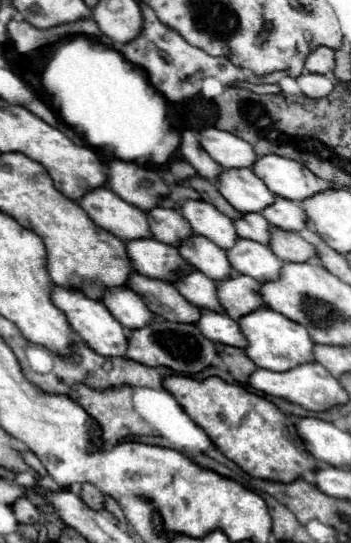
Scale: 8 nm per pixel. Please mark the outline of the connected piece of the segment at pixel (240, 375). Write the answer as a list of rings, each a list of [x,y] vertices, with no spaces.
[[[233,346],[233,354],[231,354],[231,356],[225,354],[225,360],[223,360],[223,362],[227,364],[229,374],[231,374],[237,382],[241,382],[241,384],[247,384],[247,378],[249,378],[249,374],[251,374],[251,370],[257,368],[257,366],[243,354],[243,350],[241,350],[241,348],[235,348],[235,346]]]

